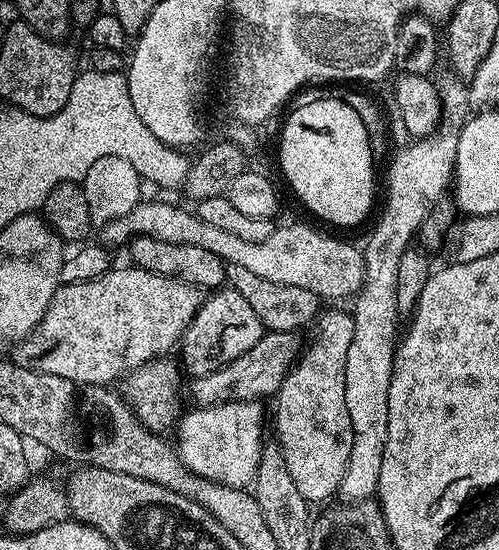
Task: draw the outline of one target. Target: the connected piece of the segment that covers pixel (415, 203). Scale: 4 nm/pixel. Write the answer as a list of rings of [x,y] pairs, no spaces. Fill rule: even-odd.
[[[450,74],[447,80],[440,84],[442,110],[438,127],[430,136],[415,139],[414,144],[393,153],[389,161],[390,173],[386,176],[386,205],[382,208],[382,217],[374,224],[374,233],[370,236],[366,248],[361,249],[366,280],[357,296],[353,297],[352,315],[354,329],[352,342],[348,346],[348,354],[344,358],[344,402],[348,406],[348,418],[352,422],[352,454],[348,458],[348,466],[344,470],[344,478],[340,482],[337,495],[343,501],[368,500],[377,493],[380,482],[380,462],[384,462],[384,446],[388,438],[388,386],[392,380],[394,369],[394,350],[400,336],[400,315],[396,302],[396,274],[407,247],[411,245],[414,231],[421,229],[431,215],[430,207],[434,200],[447,195],[454,178],[454,159],[458,145],[458,132],[468,119],[468,88],[459,77]]]

